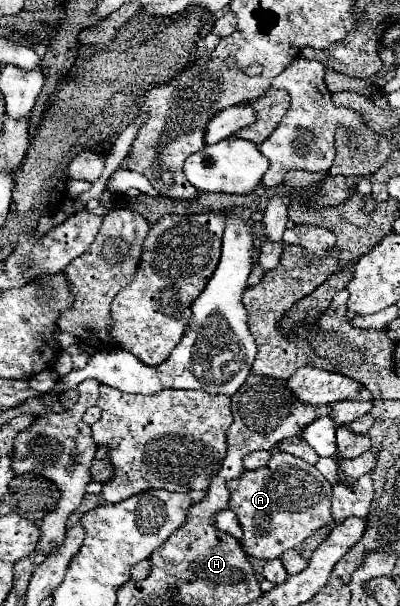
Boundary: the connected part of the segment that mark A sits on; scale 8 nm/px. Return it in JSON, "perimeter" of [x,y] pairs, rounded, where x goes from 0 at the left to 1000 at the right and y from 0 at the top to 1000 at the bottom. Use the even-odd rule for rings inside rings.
{"perimeter":[[[683,744],[678,761],[668,771],[653,771],[648,777],[613,777],[598,790],[583,790],[573,800],[578,810],[578,830],[573,840],[588,843],[598,853],[598,863],[608,870],[608,906],[618,916],[643,922],[698,922],[718,906],[738,906],[753,893],[763,893],[783,876],[828,866],[828,797],[788,774],[788,767],[773,767],[753,761],[748,754]]]}

